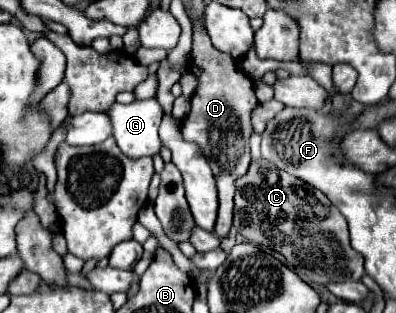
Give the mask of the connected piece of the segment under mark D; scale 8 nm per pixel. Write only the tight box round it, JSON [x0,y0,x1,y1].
[182,28,258,238]

